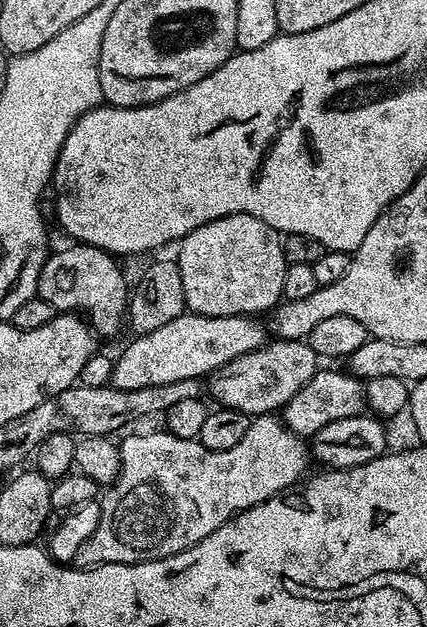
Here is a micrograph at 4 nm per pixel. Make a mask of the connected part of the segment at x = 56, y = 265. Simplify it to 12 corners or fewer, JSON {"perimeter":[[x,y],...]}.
{"perimeter":[[69,243],[46,256],[37,296],[88,315],[96,336],[126,324],[130,282],[114,254]]}

